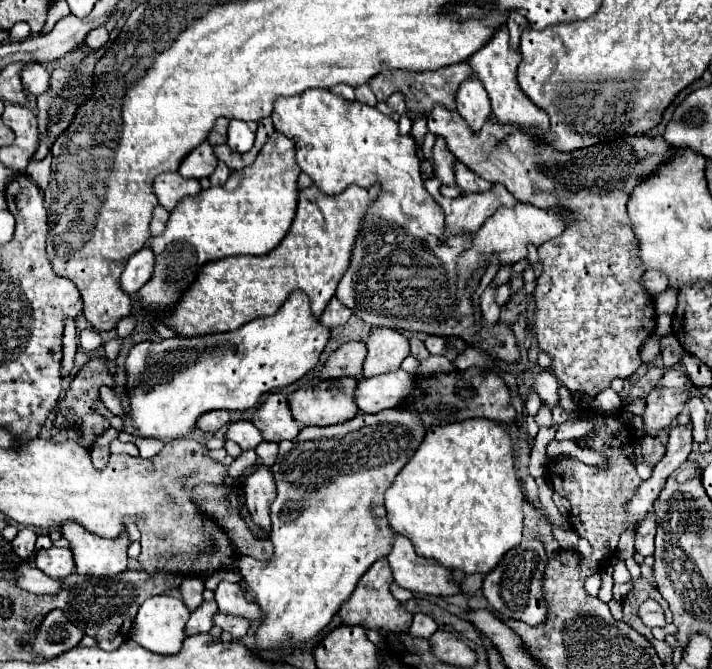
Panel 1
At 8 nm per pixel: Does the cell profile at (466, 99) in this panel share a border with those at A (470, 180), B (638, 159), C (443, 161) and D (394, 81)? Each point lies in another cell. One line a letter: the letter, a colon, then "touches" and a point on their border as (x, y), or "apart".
A: apart
B: touches (468, 125)
C: apart
D: touches (458, 89)

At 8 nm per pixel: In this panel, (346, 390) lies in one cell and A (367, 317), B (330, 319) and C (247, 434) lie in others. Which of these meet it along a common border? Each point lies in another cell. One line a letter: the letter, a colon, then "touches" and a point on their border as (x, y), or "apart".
A: apart
B: apart
C: apart

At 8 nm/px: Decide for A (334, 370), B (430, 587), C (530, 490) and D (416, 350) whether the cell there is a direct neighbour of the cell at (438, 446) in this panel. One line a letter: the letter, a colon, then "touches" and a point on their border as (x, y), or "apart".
A: apart
B: touches (423, 556)
C: touches (522, 490)
D: apart

